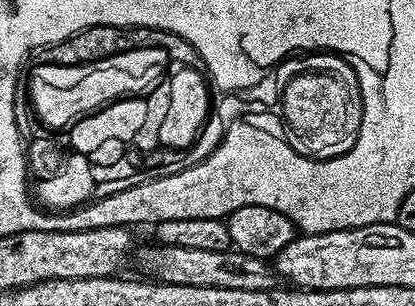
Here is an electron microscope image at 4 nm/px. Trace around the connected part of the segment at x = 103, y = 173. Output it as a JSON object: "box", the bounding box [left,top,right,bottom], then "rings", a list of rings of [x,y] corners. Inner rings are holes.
{"box":[22,135,120,217],"rings":[[[24,135],[22,144],[25,146],[24,152],[28,162],[28,167],[23,172],[23,194],[28,197],[31,211],[41,212],[46,217],[74,217],[78,210],[95,209],[96,203],[105,203],[120,196],[120,189],[116,189],[102,197],[102,187],[108,183],[116,183],[116,165],[104,165],[104,143],[84,151],[74,147],[72,139],[62,143],[48,143],[41,135]]]}

